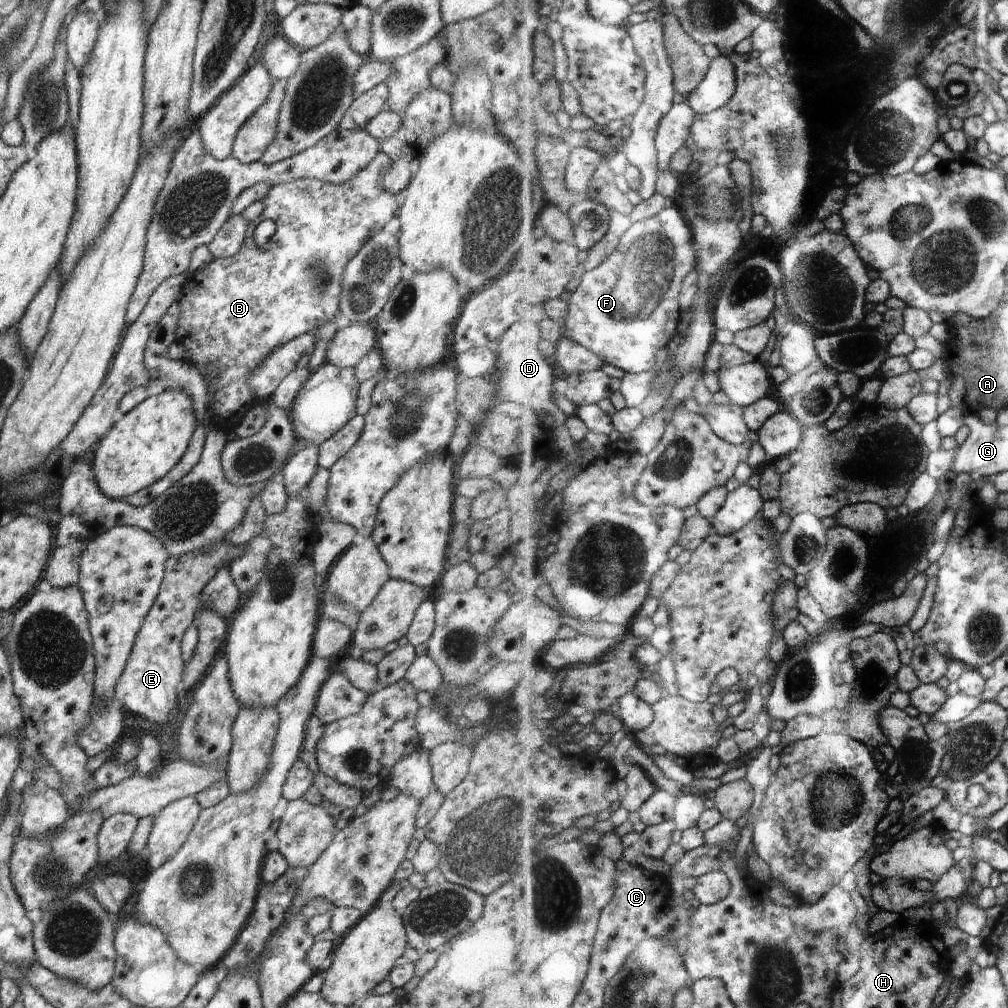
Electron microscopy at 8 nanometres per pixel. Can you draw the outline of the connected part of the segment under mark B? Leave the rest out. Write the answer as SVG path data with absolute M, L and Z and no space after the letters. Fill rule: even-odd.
M380 152L364 170L361 170L356 176L353 176L341 185L328 184L318 179L298 179L289 183L270 186L268 194L262 200L265 204L264 210L256 220L248 223L246 231L247 237L244 238L240 250L235 255L229 257L212 259L210 264L207 264L201 269L191 269L186 276L184 294L180 294L177 298L180 314L177 318L177 327L175 330L176 341L184 347L184 360L196 367L203 377L206 377L211 371L214 371L213 376L216 380L215 387L211 392L211 405L209 408L215 413L215 416L220 416L224 420L230 420L236 414L237 418L240 419L246 410L257 403L255 392L249 385L249 377L264 362L264 359L271 352L284 346L287 342L298 338L300 335L312 332L314 328L318 328L318 326L322 326L322 324L326 324L330 320L335 320L336 316L340 315L339 296L343 287L344 267L348 264L349 260L352 260L353 256L356 256L356 253L364 246L364 243L370 240L377 232L384 229L384 226L393 217L392 212L396 208L396 199L383 185L383 178L390 170L392 163L391 158L387 154ZM263 220L272 220L272 222L275 222L276 230L275 235L271 237L270 241L262 249L259 249L254 242L253 236L254 230L256 230L258 224Z

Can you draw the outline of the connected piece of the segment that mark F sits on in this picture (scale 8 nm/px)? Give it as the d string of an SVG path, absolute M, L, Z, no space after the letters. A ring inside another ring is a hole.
M664 208L660 213L646 219L646 222L642 224L634 224L628 234L622 238L622 246L594 272L588 272L588 276L584 278L582 284L576 284L567 297L569 303L569 315L564 323L566 328L566 337L572 337L576 342L587 346L592 352L602 357L602 360L606 364L616 364L618 368L625 370L627 373L650 373L658 372L658 352L662 348L666 348L674 336L678 336L680 339L680 324L684 324L684 296L680 296L684 292L684 280L688 280L688 276L692 276L692 270L696 270L698 266L698 250L696 250L696 244L694 244L694 230L690 228L690 224L686 222L684 212L680 212L678 208Z

